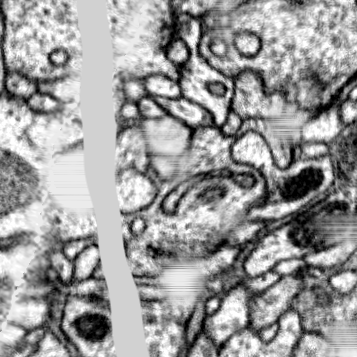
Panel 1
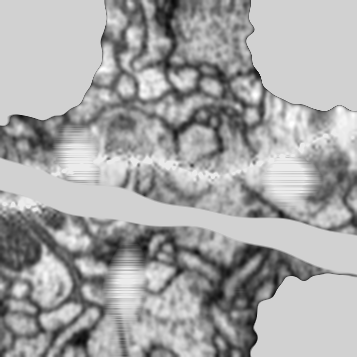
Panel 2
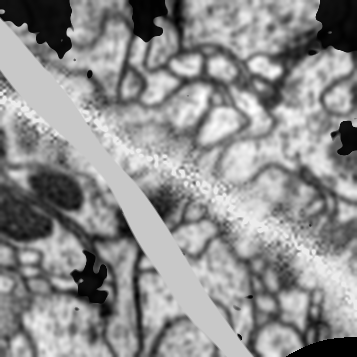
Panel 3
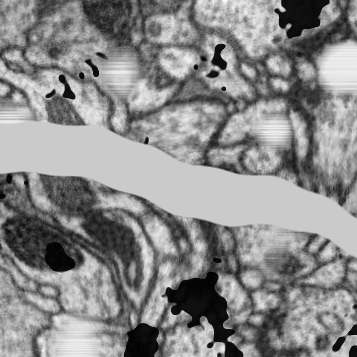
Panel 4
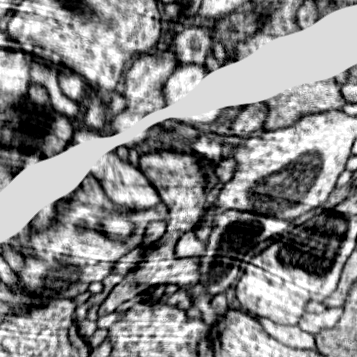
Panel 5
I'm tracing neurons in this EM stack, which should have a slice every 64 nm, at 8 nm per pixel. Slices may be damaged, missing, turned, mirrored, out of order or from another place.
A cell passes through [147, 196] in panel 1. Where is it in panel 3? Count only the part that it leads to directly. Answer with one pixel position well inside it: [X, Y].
[302, 135]

